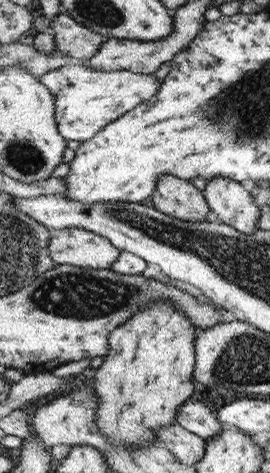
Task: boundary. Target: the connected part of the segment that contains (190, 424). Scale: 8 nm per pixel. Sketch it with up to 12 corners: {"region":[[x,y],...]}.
{"region":[[187,400],[176,421],[207,441],[223,424],[203,402]]}

